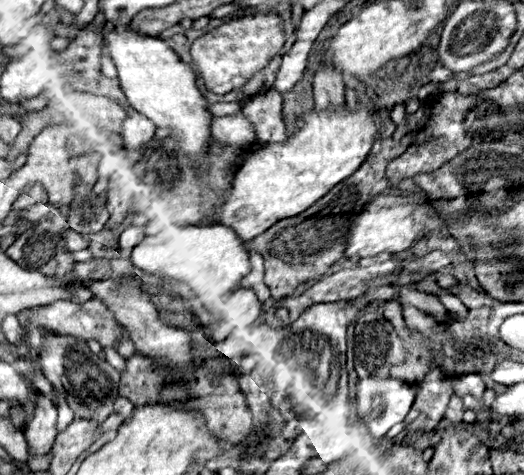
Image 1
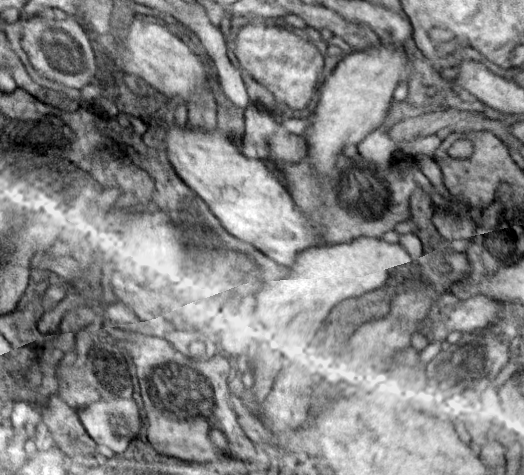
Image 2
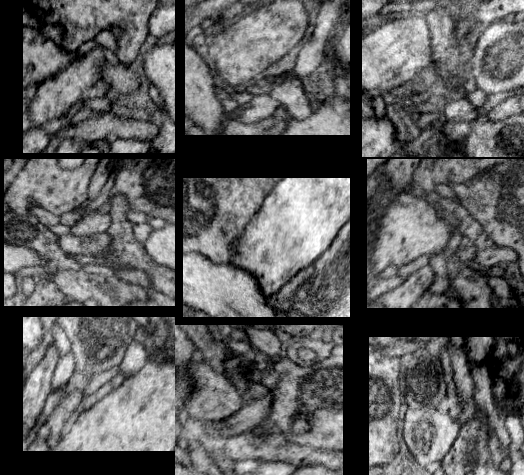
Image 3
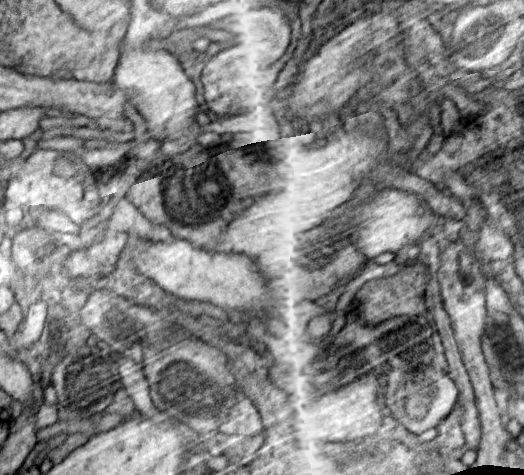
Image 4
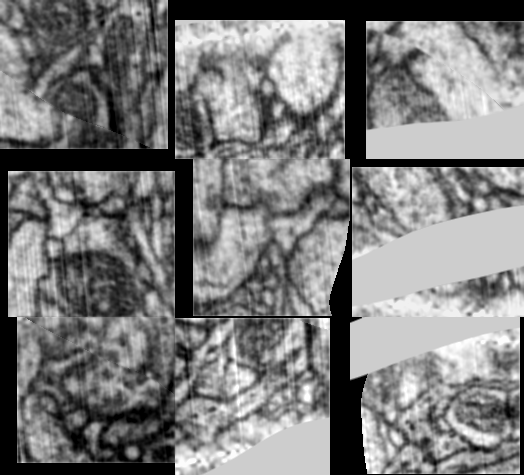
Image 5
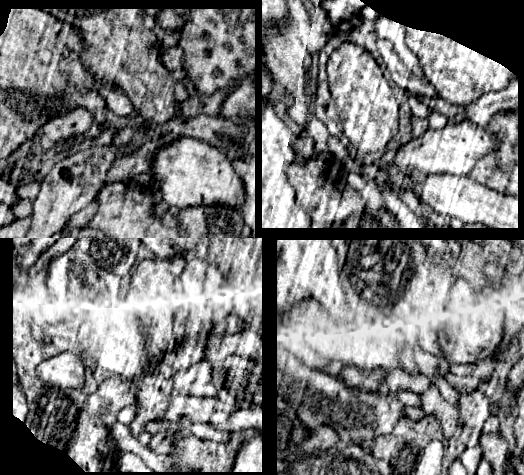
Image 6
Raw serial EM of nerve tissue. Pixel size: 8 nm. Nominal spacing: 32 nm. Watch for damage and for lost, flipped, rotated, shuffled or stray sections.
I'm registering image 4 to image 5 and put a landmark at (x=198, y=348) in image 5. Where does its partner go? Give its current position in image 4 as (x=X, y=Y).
(x=202, y=462)

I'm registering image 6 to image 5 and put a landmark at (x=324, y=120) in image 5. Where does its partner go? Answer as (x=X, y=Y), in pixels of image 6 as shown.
(x=153, y=133)

